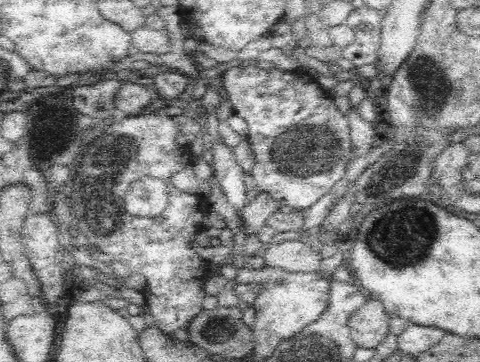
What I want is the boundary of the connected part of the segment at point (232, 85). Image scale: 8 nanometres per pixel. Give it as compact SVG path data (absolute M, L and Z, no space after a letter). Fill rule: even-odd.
M252 65L244 69L239 66L229 70L223 76L223 85L234 108L234 114L242 118L248 127L246 139L254 154L254 166L248 177L252 178L253 182L260 186L260 192L272 198L279 208L309 208L344 178L350 155L353 155L349 121L315 78L309 77L303 70L265 71Z

